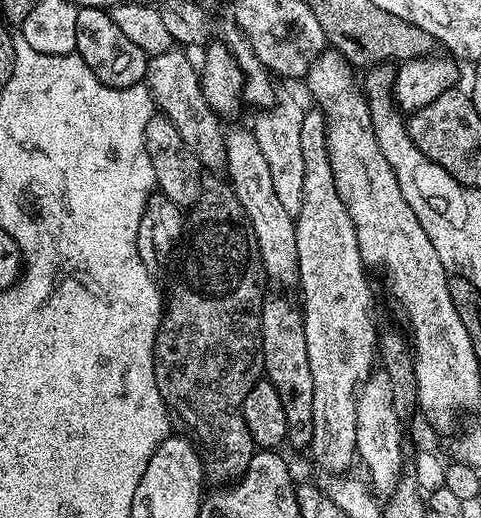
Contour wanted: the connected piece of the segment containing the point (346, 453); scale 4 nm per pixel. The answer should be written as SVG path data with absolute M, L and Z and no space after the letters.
M311 109L304 112L301 123L301 155L305 162L305 180L301 211L295 215L299 271L297 283L303 295L301 308L305 327L305 351L309 351L309 371L313 371L313 439L309 453L315 456L315 461L321 468L328 469L328 474L343 475L357 461L357 399L359 390L373 372L376 364L374 361L377 361L379 331L375 325L373 293L365 280L366 270L357 247L356 228L345 203L341 202L333 179L327 151L326 119L321 109Z

